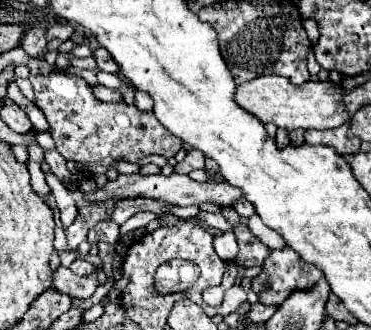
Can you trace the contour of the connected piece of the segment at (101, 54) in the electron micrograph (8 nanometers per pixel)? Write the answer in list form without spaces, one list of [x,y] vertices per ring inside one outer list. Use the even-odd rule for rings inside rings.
[[[97,48],[95,52],[93,52],[93,58],[97,60],[97,66],[101,68],[101,70],[105,70],[105,72],[117,72],[117,64],[111,60],[111,54],[105,50],[105,48]]]

